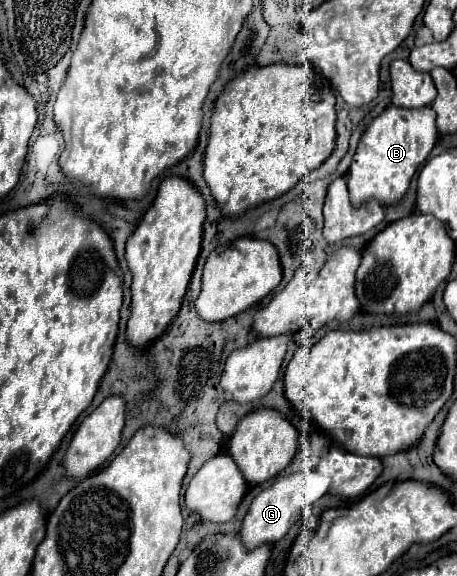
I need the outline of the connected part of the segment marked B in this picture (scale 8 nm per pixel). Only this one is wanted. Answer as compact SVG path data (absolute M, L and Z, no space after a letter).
M388 106L372 124L366 128L360 138L358 150L352 158L352 164L346 174L350 202L354 206L364 204L374 198L382 206L396 204L404 198L414 172L426 162L430 150L439 138L436 130L436 114L430 106L424 108L396 108Z

